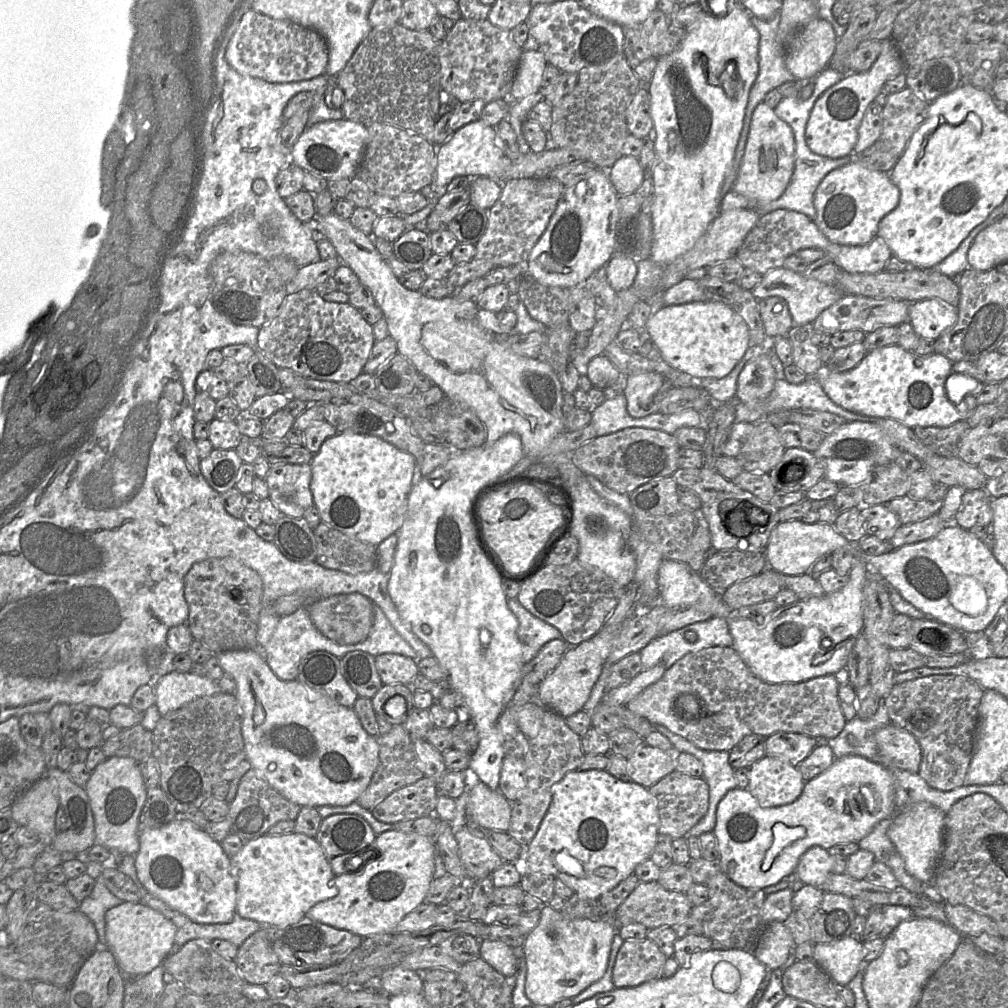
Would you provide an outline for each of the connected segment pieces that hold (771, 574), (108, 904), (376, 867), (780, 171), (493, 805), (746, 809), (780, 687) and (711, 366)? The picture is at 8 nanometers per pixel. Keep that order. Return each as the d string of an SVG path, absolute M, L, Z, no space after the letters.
M771 568L751 578L736 582L721 597L732 610L772 600L784 588L786 575Z
M101 874L97 875L91 894L80 902L78 910L84 913L94 924L100 948L108 947L106 941L106 912L121 903L123 903L123 900L111 893Z
M393 829L378 834L373 845L366 850L367 858L363 860L363 868L357 872L336 875L334 880L338 894L314 905L307 915L317 922L347 930L363 938L375 934L394 933L397 924L408 913L425 902L434 879L435 848L435 843L427 836L418 833L404 833Z
M763 101L755 108L750 130L732 190L755 204L778 199L789 185L795 165L795 139L791 127Z
M478 781L468 790L467 819L496 831L507 832L511 820L511 802L499 791Z
M857 755L836 759L817 777L805 782L802 794L791 804L762 808L748 789L730 790L717 807L713 830L719 848L721 871L737 885L764 889L785 879L797 869L801 856L811 847L829 850L840 843L856 842L867 836L883 819L895 816L895 787L891 770L880 762Z
M715 646L682 657L656 683L632 699L627 707L701 749L730 752L744 737L752 734L768 737L779 732L800 733L827 740L837 737L847 721L839 703L839 685L832 674L799 683L769 684L759 679L732 647Z
M713 300L655 308L644 332L671 367L692 377L723 378L750 346L745 320L730 306Z

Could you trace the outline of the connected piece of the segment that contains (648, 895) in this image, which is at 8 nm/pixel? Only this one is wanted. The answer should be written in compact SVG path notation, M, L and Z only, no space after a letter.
M639 882L629 896L615 910L615 927L640 923L647 929L674 927L690 916L693 906L685 893L671 891L656 882Z

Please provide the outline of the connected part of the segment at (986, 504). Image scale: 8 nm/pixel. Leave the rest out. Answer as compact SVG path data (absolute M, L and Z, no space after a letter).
M985 489L967 490L962 496L961 505L952 523L966 530L975 525L991 525L993 519L991 499Z

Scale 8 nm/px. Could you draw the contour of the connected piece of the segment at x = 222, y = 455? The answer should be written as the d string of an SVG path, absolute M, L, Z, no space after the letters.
M213 449L208 457L200 461L200 469L209 486L217 493L224 493L235 487L237 475L243 461L235 449Z

